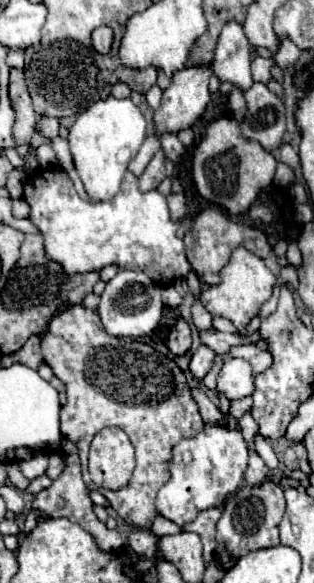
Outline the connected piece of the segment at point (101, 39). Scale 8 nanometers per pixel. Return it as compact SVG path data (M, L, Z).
M94 30L92 32L92 46L100 54L108 54L112 50L114 30Z

